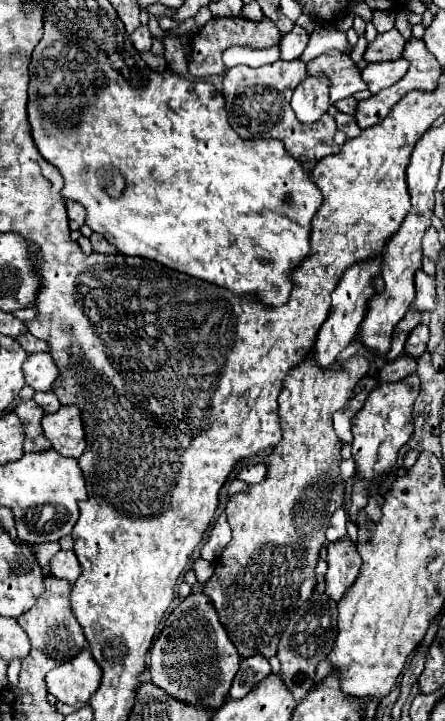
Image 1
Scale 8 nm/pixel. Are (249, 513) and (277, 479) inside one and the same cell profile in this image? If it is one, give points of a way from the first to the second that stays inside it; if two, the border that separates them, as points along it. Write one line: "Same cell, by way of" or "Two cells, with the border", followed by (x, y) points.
Same cell, by way of (270, 504)

